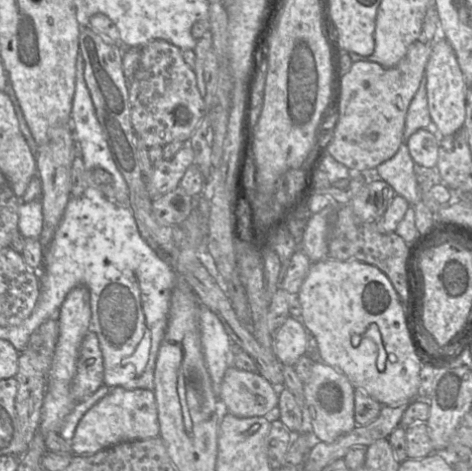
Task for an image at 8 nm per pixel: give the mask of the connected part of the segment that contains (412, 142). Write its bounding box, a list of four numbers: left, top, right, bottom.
[407,128,440,168]

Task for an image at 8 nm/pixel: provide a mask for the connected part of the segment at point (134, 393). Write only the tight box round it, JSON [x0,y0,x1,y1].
[71,387,160,455]

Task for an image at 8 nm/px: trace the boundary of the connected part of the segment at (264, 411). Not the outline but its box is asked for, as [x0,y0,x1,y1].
[219,365,279,418]

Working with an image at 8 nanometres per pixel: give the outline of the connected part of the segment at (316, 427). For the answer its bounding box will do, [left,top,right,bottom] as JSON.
[303,361,357,443]

